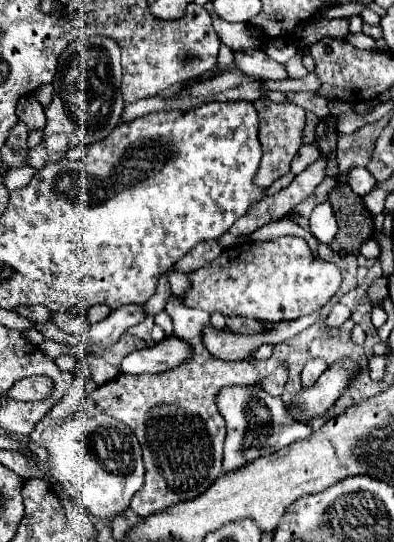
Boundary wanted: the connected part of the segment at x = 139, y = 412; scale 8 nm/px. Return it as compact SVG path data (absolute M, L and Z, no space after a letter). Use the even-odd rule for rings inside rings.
M176 296L168 300L166 312L172 316L174 330L180 332L180 338L192 346L192 354L180 366L166 370L164 374L144 373L138 376L120 374L112 382L102 384L84 400L86 416L110 414L126 422L138 434L138 440L142 442L142 452L144 452L144 462L146 462L146 482L144 482L144 488L132 498L132 504L130 504L130 508L140 516L150 516L174 504L194 500L202 492L206 492L216 482L218 476L222 476L222 448L224 448L226 428L224 428L224 418L216 404L216 396L220 394L222 388L228 388L228 386L258 386L260 384L260 374L250 362L220 360L204 348L202 330L204 330L204 324L210 322L210 316L206 312L182 306L182 302L176 300Z

